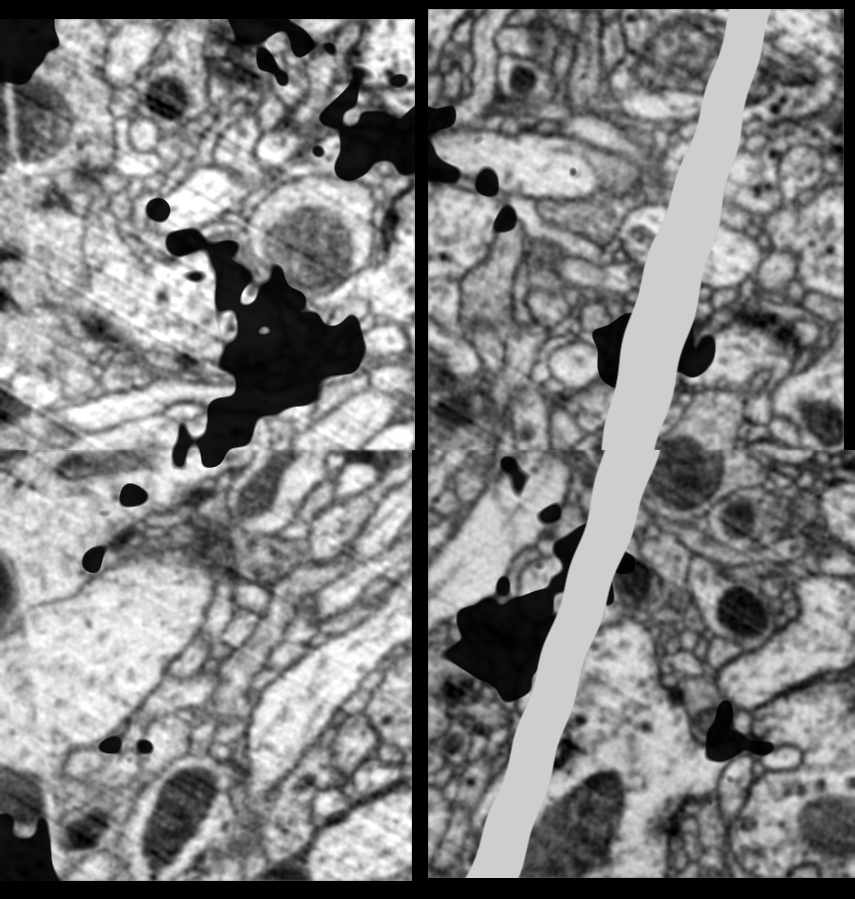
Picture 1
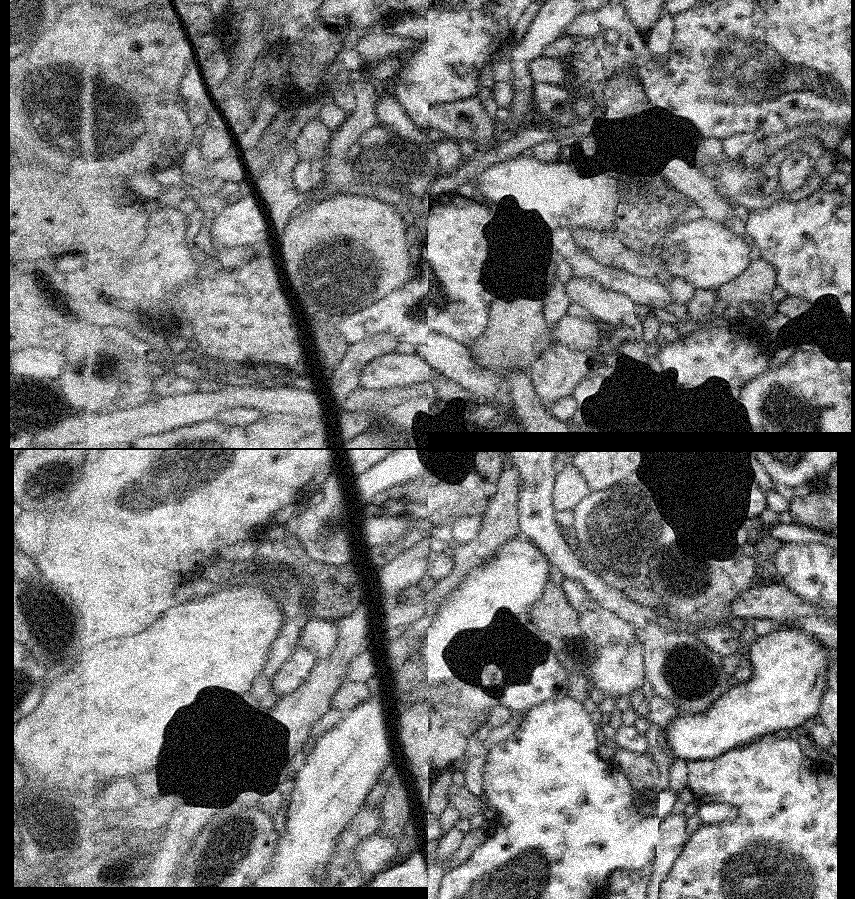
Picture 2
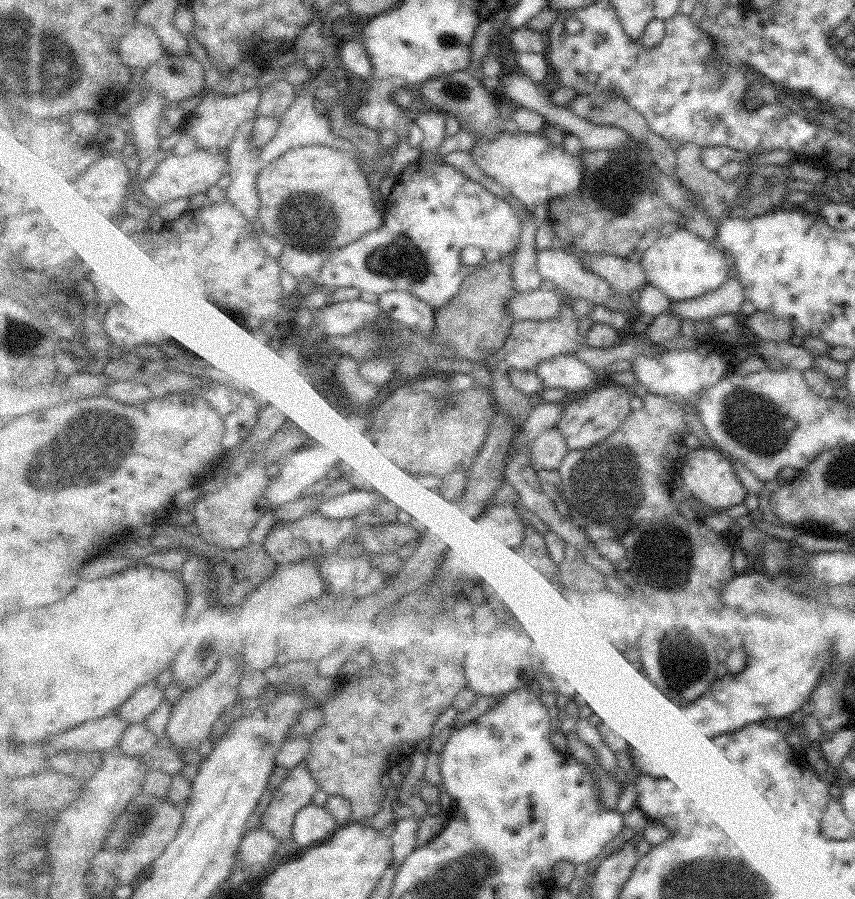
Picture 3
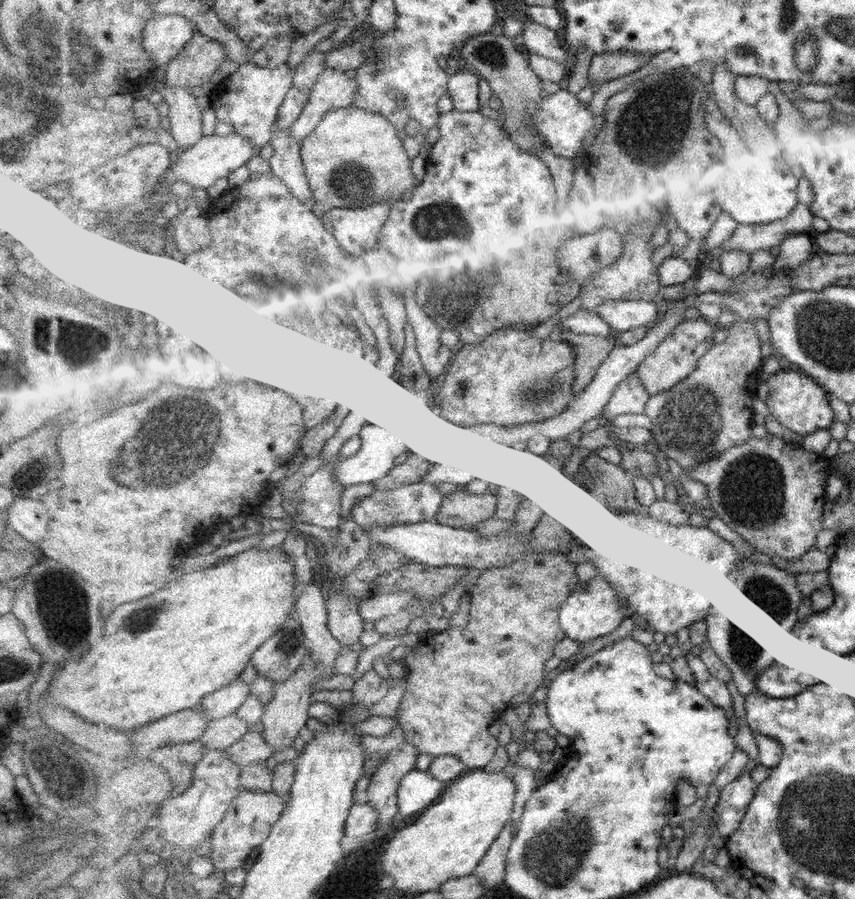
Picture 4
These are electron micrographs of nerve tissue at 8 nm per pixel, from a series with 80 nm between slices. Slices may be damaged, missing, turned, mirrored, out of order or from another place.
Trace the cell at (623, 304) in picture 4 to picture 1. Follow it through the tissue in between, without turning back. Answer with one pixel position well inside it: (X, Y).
(578, 365)

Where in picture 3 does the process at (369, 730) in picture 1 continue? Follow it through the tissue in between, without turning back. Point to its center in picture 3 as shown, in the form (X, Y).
(298, 791)

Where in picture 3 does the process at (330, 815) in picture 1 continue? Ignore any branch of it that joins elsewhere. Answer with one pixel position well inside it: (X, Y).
(258, 847)

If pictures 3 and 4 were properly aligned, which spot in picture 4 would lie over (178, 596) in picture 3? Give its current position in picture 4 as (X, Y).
(274, 579)

